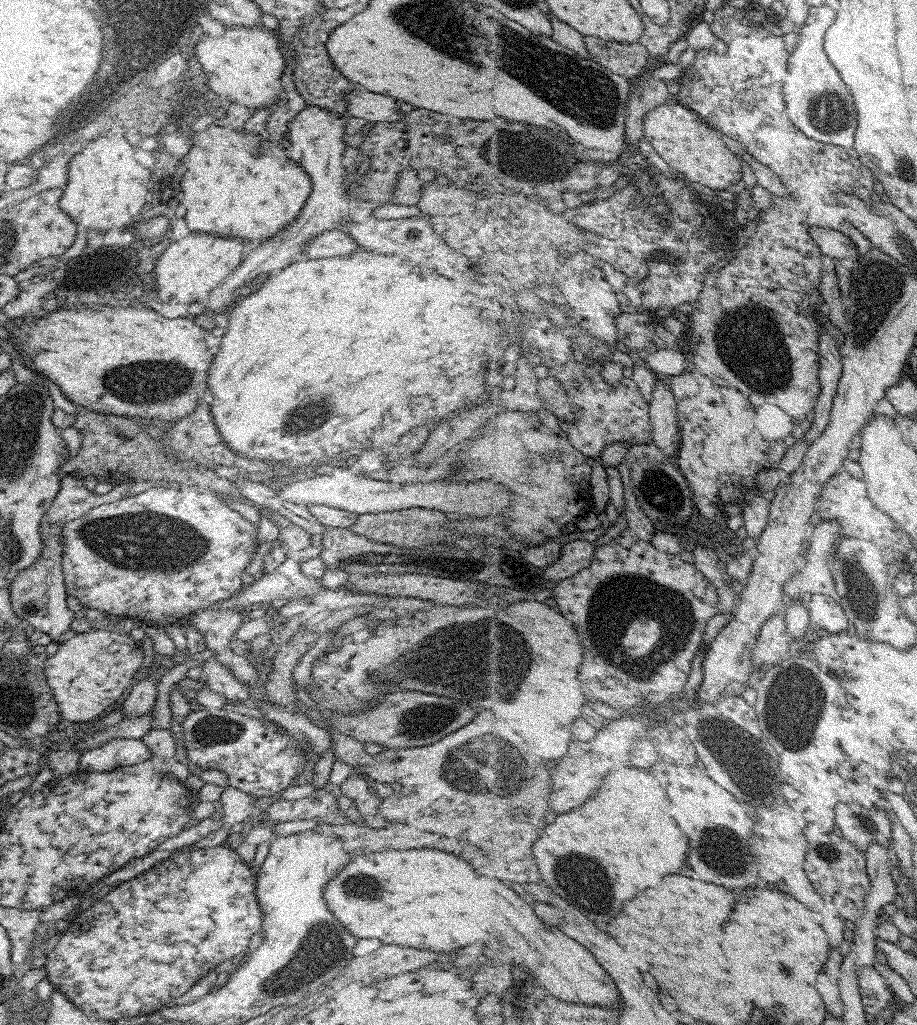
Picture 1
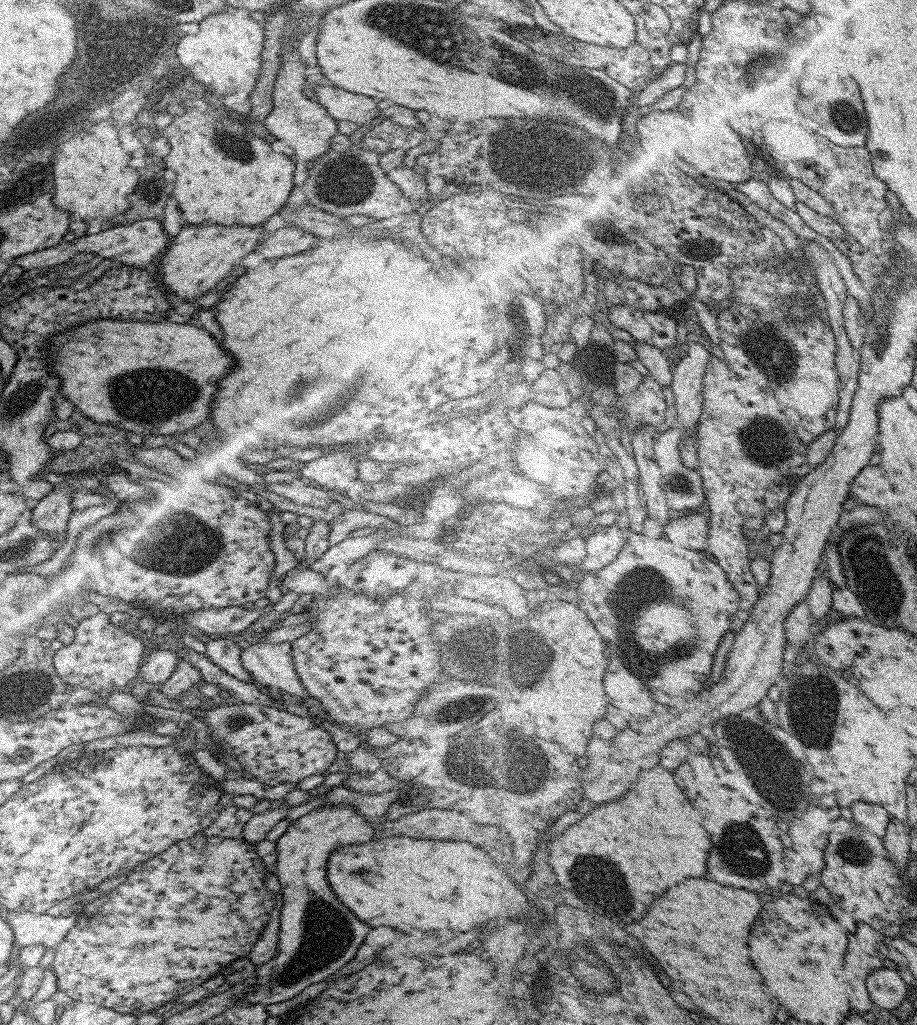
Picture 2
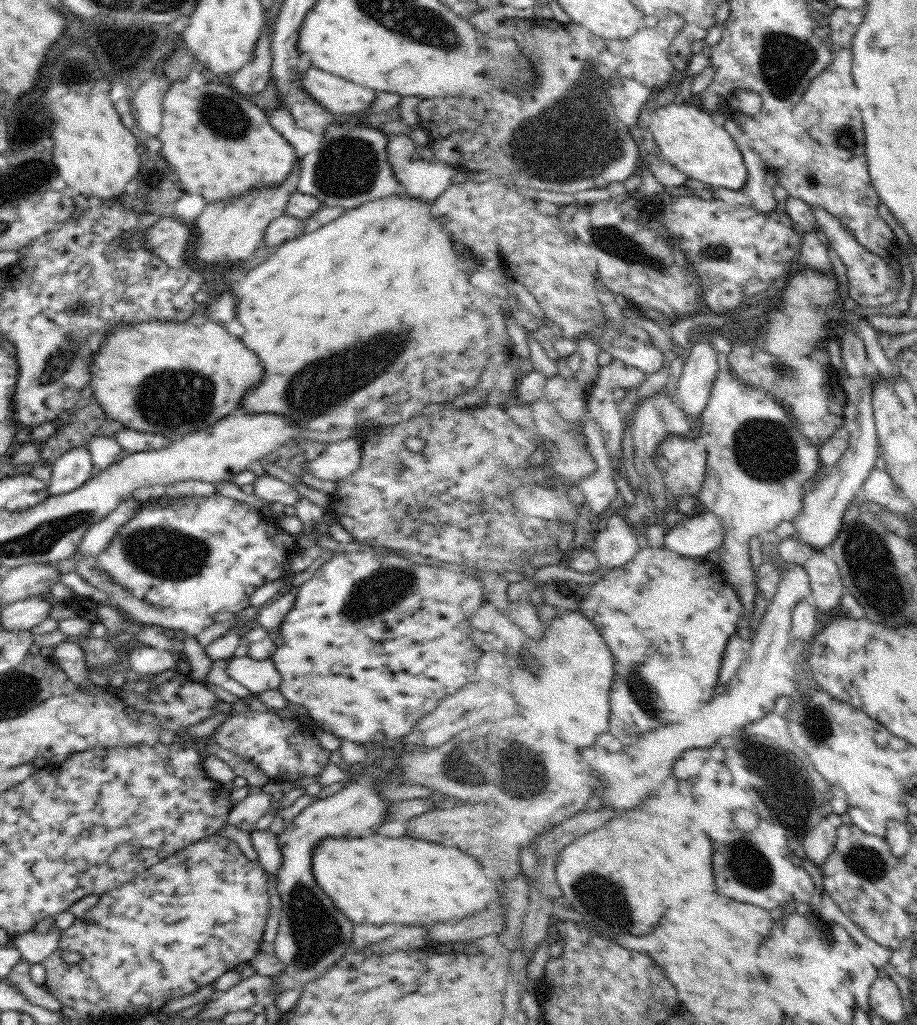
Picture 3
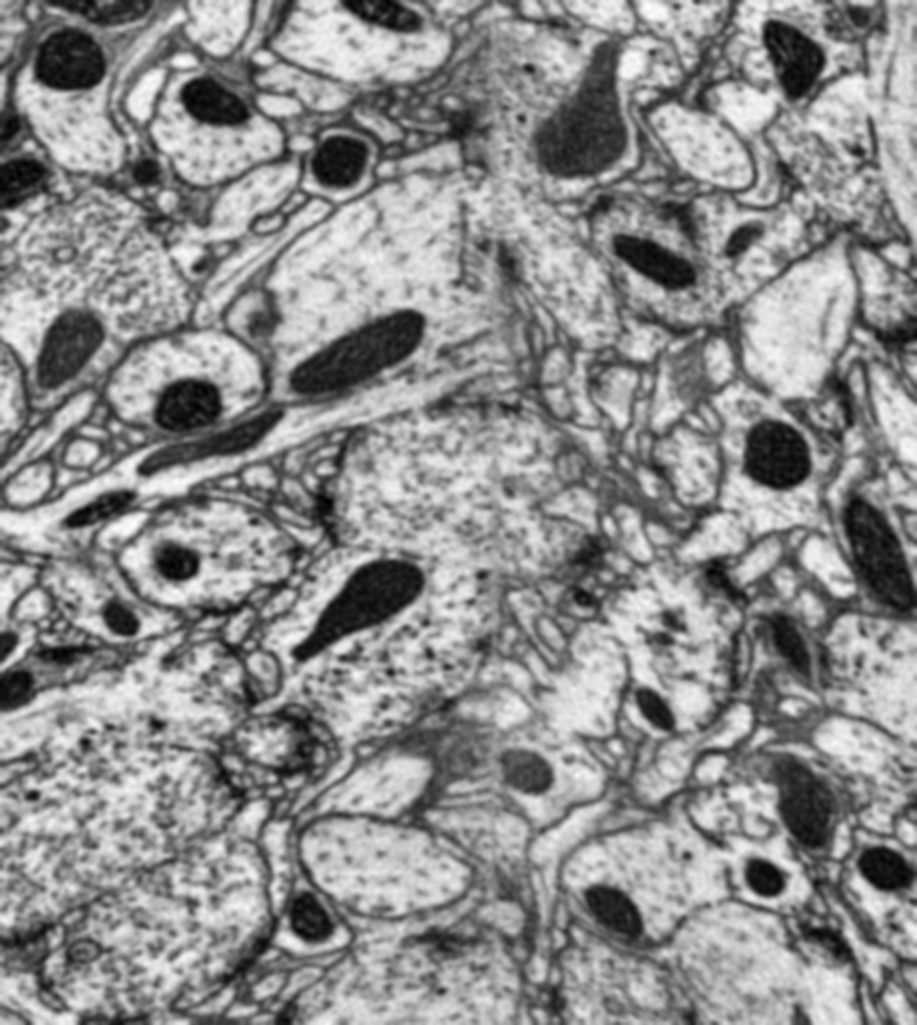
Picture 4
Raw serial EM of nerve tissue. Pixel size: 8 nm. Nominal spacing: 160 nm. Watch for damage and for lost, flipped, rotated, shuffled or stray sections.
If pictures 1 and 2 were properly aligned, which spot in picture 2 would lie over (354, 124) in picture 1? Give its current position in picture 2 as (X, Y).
(346, 130)

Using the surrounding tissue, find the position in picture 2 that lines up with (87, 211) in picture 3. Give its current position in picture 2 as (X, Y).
(79, 217)

